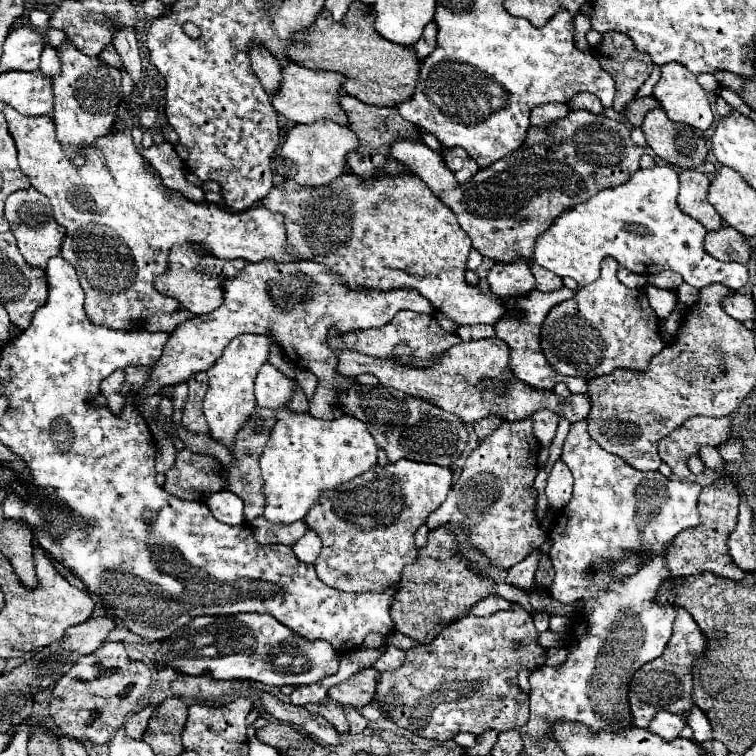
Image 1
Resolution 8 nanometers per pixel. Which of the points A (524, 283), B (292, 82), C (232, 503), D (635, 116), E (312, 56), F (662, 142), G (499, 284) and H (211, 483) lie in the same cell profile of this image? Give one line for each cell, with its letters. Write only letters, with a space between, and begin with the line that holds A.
A G
B
C
D
E
F
H

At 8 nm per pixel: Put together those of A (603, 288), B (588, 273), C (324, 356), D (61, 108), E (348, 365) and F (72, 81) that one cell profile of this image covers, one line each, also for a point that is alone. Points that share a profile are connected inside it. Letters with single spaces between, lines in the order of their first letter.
A
B
C
D F
E

